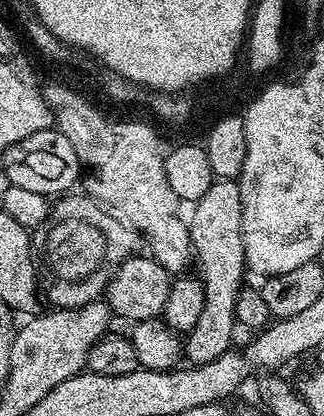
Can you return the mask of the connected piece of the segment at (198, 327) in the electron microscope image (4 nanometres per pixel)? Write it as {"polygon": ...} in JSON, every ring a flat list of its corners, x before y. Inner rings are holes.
{"polygon":[[216,179,206,189,202,198,191,208,192,219,187,220,192,253,195,262,200,262,199,278,204,286,202,317,187,332,182,343,182,355,188,363,199,365,209,363,230,351,232,329,237,328,235,315,236,302,241,288,245,286,246,264,242,245,242,205,240,185,234,179]]}

